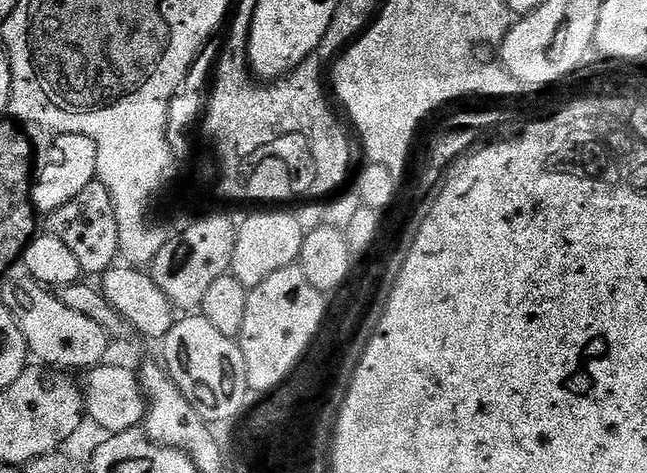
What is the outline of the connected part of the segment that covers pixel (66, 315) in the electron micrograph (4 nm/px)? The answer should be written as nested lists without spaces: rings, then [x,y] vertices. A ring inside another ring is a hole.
[[[23,279],[5,286],[2,303],[15,316],[18,330],[22,330],[24,341],[28,344],[29,353],[35,359],[37,356],[41,360],[37,360],[41,365],[51,366],[56,370],[72,370],[68,368],[91,370],[97,365],[103,365],[110,341],[108,331],[93,319],[64,306],[55,291],[45,288],[37,280]]]

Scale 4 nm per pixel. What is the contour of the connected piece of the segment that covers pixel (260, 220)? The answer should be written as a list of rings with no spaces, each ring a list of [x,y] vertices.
[[[260,212],[257,216],[248,216],[239,221],[234,242],[234,258],[230,275],[238,278],[246,289],[254,289],[270,274],[278,274],[278,270],[291,268],[299,261],[302,242],[306,228],[300,225],[296,216],[288,212]]]

